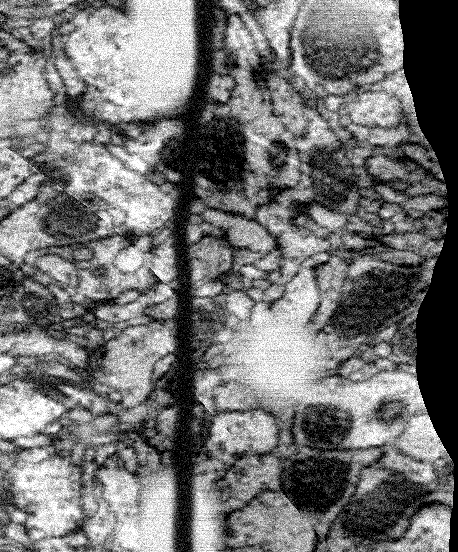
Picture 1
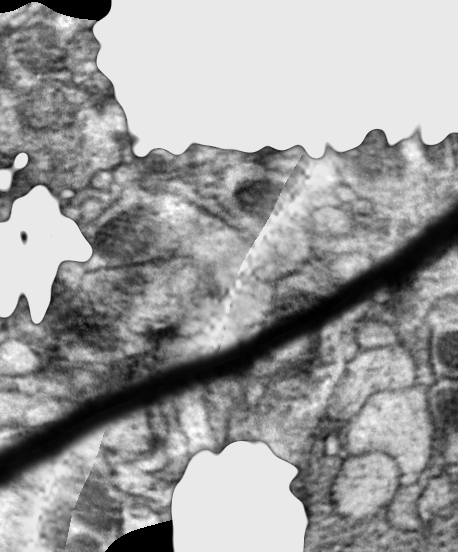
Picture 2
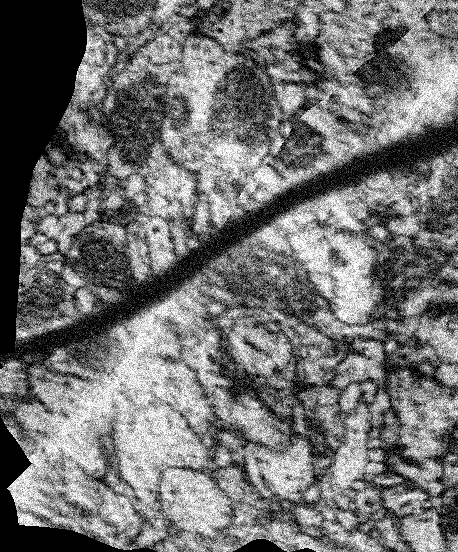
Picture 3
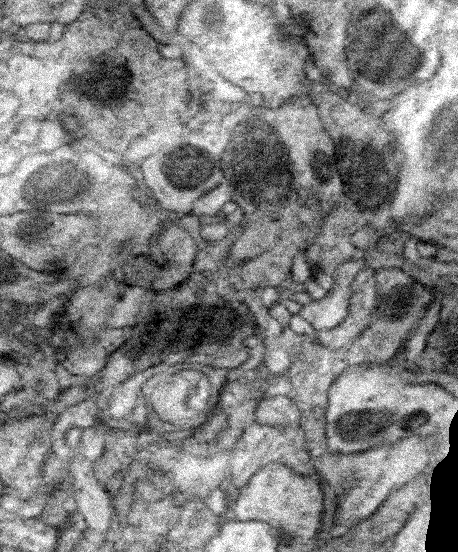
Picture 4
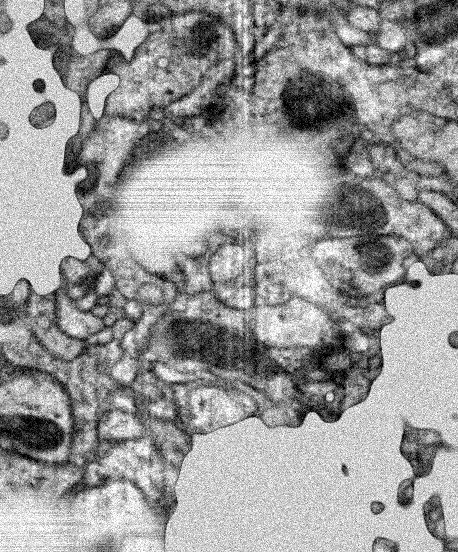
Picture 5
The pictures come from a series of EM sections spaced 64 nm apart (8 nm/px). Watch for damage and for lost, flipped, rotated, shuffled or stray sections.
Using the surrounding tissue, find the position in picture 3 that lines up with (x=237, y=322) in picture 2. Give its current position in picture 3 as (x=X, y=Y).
(x=330, y=271)

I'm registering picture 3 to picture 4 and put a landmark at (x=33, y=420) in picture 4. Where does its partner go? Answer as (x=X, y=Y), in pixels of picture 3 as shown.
(x=407, y=374)

